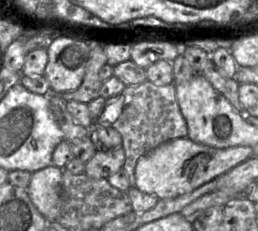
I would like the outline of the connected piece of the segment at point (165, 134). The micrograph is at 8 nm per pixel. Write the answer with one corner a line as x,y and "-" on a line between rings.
148,80
126,86
120,94
107,99
95,122
111,126
121,134
125,152
122,169
127,173
130,187
135,185
135,167
139,158
168,140
188,135
187,123
179,107
175,85
157,85

